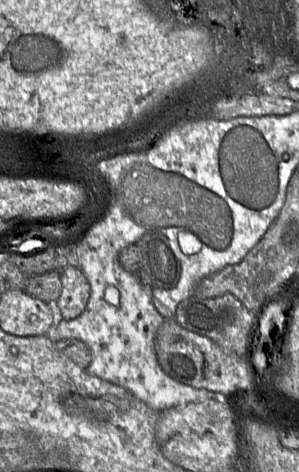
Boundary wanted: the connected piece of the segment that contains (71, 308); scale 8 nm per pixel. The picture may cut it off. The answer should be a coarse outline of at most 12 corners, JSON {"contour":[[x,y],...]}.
{"contour":[[78,267],[60,271],[56,301],[64,320],[81,315],[90,285]]}

